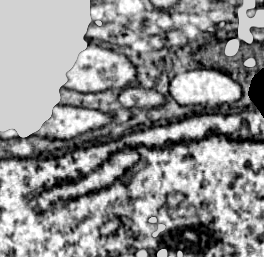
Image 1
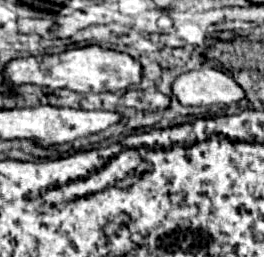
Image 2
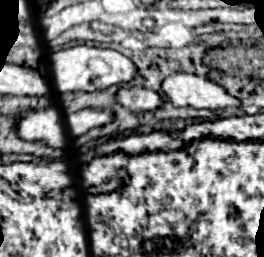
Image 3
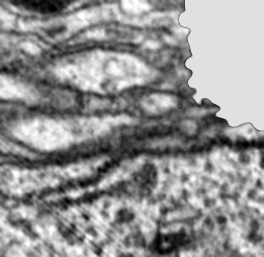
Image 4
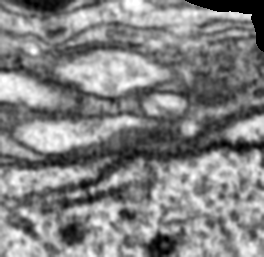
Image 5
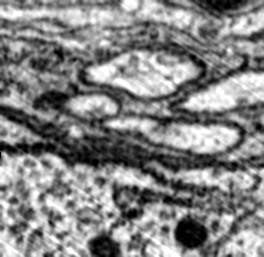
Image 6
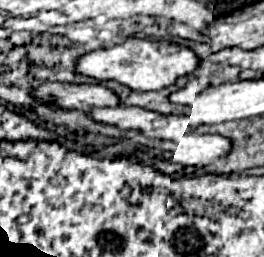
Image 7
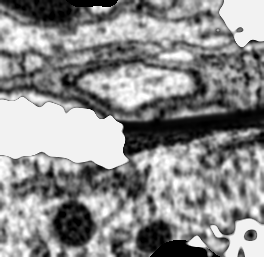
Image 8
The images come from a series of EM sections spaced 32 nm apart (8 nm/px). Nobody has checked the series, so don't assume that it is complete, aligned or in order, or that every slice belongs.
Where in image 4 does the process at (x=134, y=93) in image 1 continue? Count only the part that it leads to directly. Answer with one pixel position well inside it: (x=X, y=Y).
(x=154, y=103)

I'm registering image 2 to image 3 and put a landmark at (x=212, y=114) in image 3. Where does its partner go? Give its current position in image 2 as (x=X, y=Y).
(x=222, y=111)

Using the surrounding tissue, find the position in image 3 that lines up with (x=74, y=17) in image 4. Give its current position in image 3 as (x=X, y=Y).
(x=58, y=18)

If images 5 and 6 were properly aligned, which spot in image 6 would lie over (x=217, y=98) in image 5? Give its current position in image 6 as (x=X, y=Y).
(x=46, y=98)

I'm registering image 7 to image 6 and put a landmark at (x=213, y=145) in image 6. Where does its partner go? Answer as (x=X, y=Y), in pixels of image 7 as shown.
(x=210, y=154)

